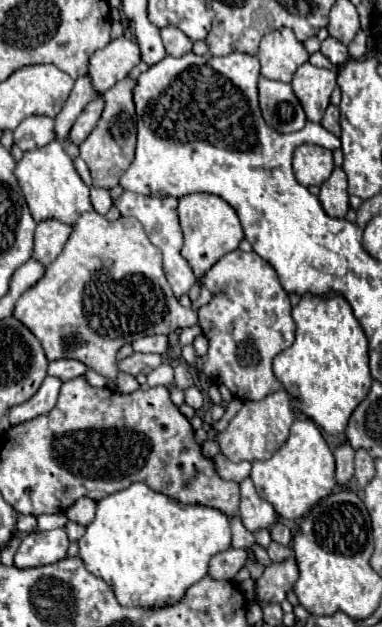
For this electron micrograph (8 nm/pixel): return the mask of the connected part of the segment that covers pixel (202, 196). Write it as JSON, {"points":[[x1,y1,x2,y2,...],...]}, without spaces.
{"points":[[196,193,196,195,184,195,178,203,178,217,180,217,180,225,182,225,182,233,184,233,184,247,182,247,182,257,190,263,194,275,198,277,200,289,202,293,206,293,208,301,212,299,210,291,204,287,202,277,206,271,212,269,212,265,216,265,226,253,234,251,238,247,238,243,244,239,242,233,242,225,238,221,236,211,220,197,210,195,210,193]]}

